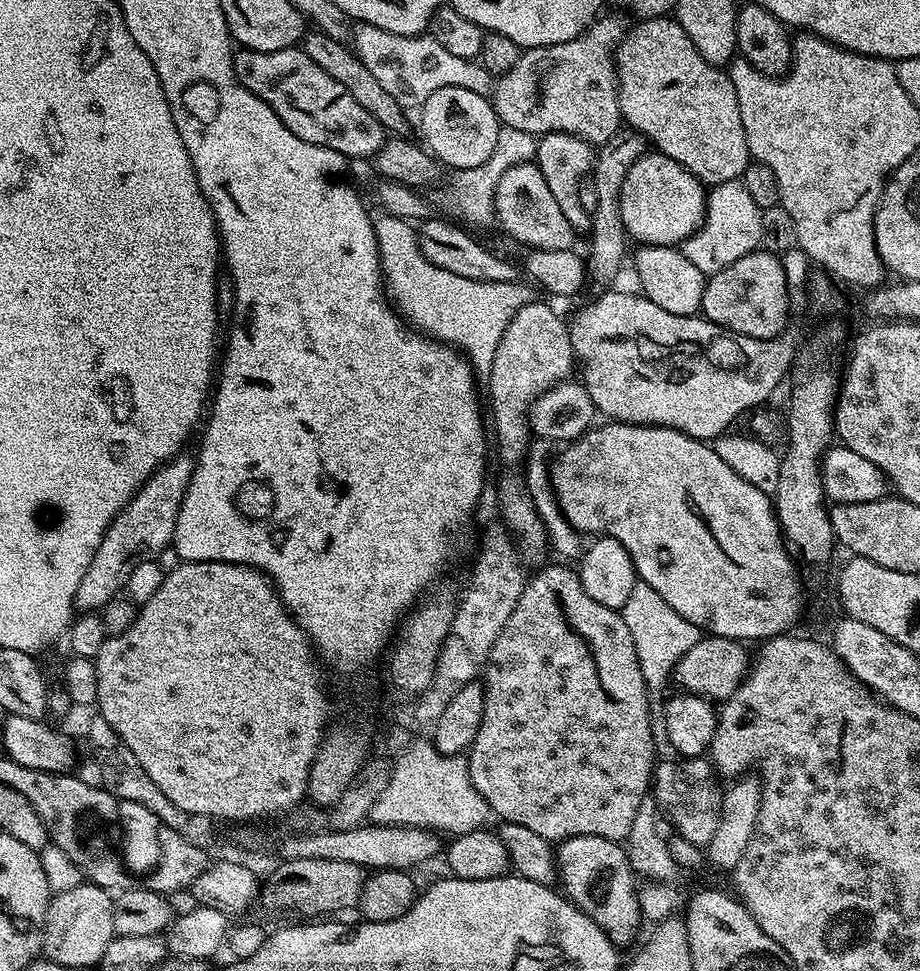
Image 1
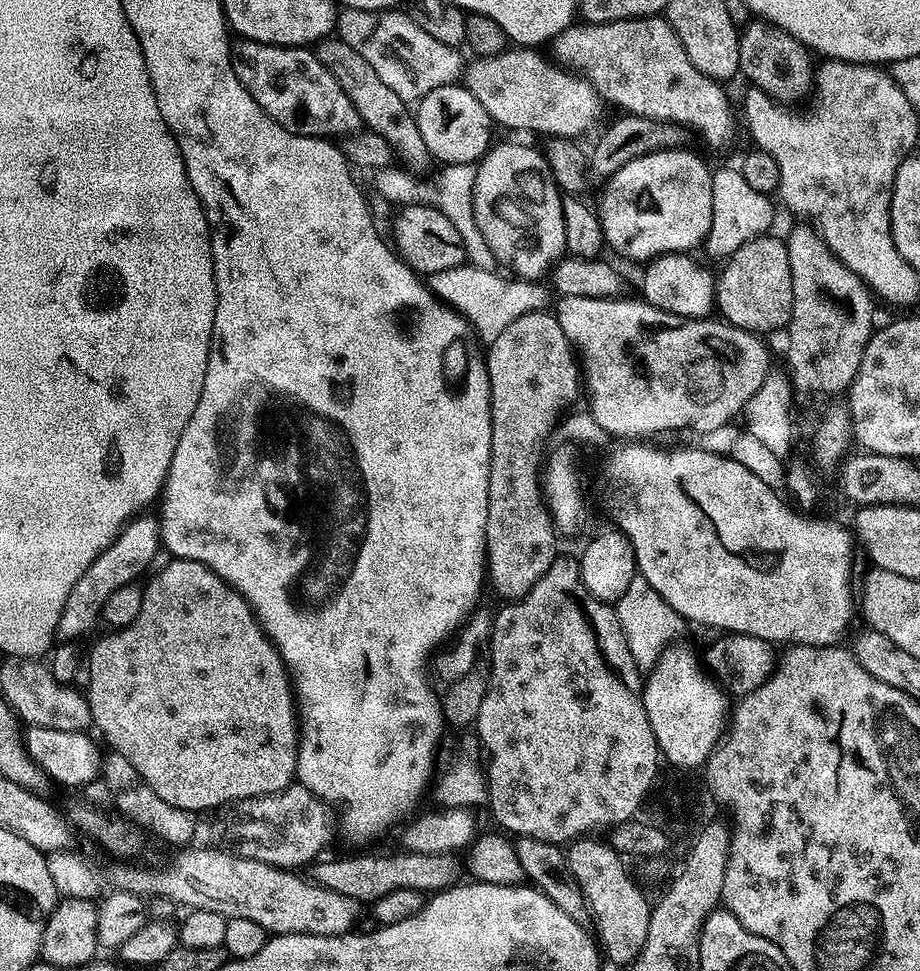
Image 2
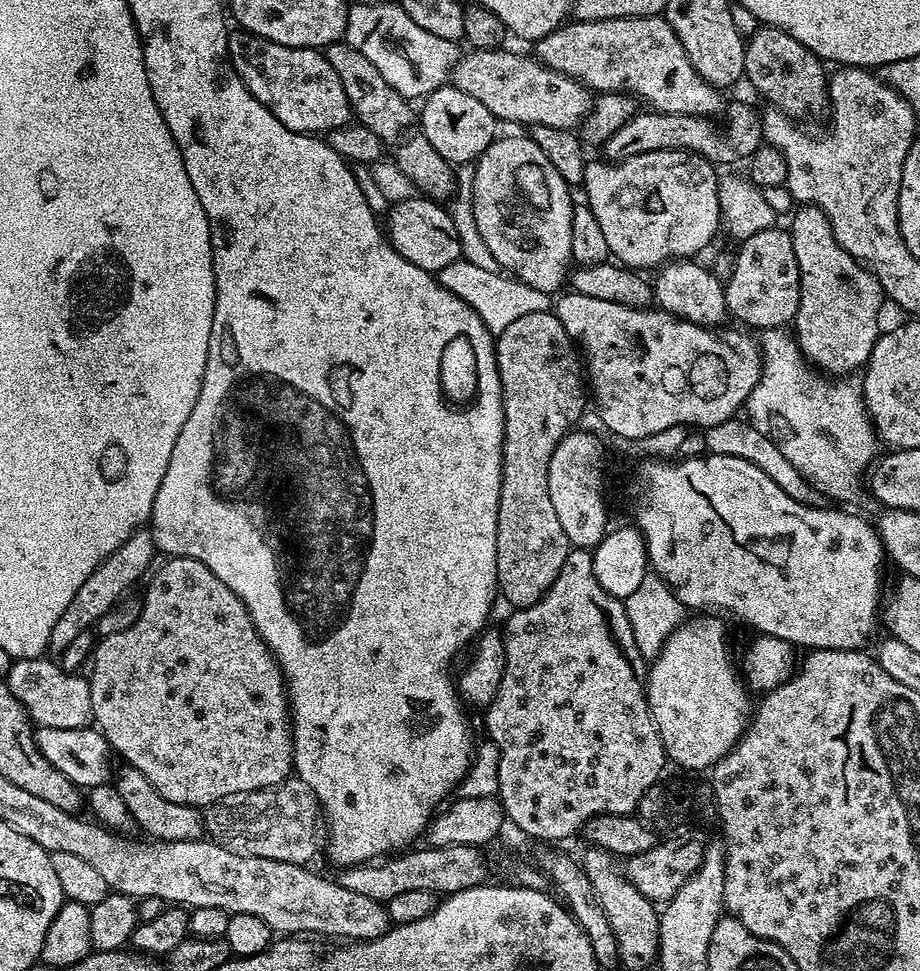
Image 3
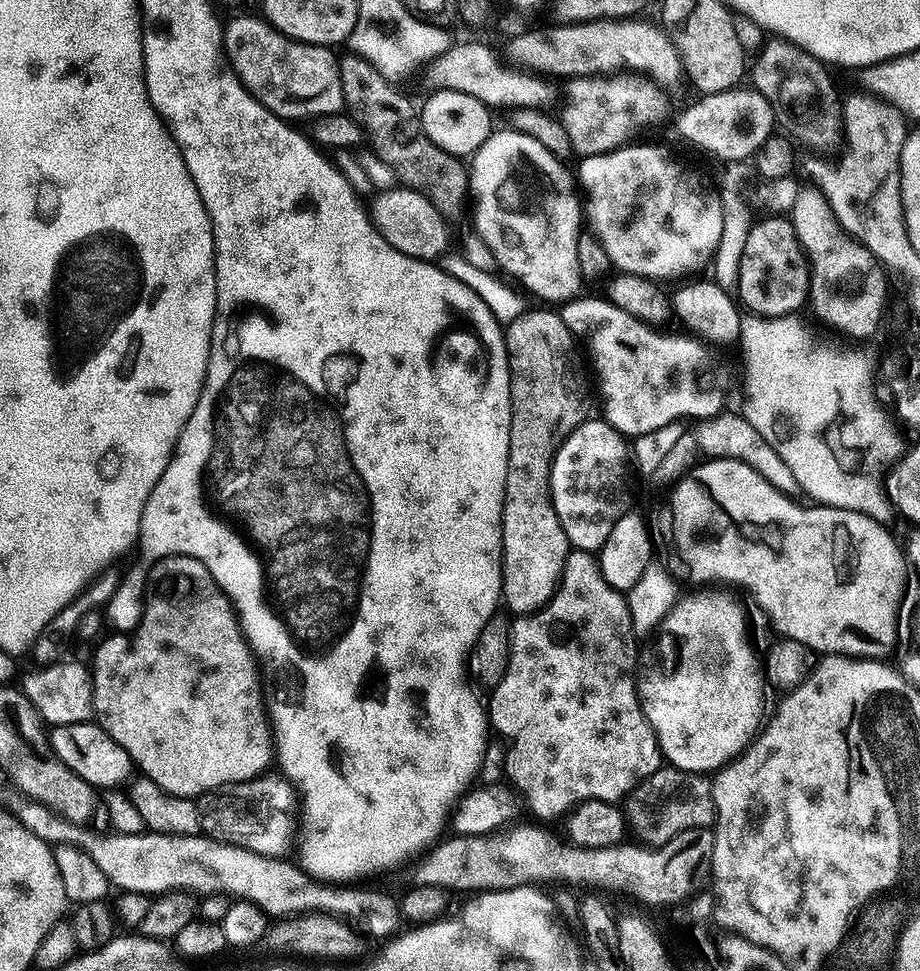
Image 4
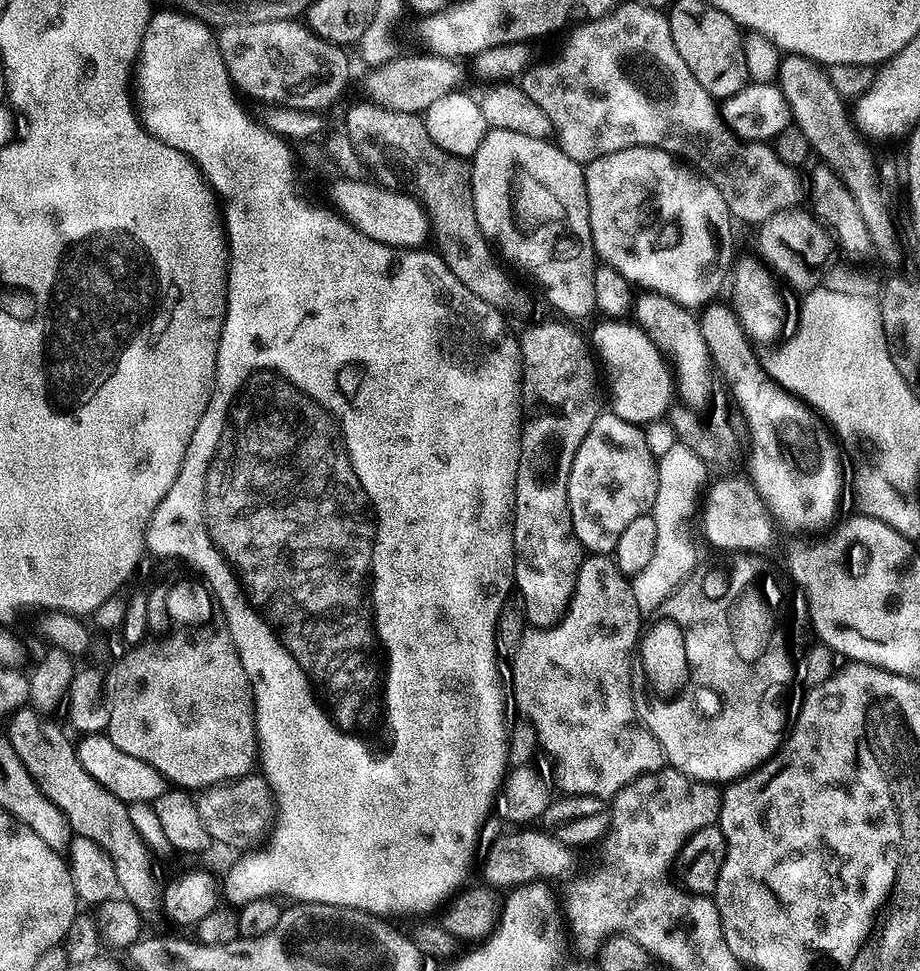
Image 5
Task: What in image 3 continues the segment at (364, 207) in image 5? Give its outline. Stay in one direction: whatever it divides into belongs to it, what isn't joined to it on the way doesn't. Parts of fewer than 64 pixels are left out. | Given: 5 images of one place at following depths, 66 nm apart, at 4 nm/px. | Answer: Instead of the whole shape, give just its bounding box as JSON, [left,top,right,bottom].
[386,198,461,274]

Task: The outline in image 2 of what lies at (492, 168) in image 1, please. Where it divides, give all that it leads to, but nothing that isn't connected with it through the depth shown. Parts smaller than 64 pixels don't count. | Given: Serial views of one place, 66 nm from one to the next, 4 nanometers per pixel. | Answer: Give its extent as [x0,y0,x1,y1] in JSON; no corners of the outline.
[373,164,497,272]

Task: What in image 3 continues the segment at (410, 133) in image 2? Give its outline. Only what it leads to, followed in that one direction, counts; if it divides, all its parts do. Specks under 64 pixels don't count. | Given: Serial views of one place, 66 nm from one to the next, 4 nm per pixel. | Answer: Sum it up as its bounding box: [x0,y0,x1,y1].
[323,42,457,200]

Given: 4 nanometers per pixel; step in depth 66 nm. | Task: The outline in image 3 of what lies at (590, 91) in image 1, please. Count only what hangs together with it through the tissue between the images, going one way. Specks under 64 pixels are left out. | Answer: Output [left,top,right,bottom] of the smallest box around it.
[451,48,590,130]

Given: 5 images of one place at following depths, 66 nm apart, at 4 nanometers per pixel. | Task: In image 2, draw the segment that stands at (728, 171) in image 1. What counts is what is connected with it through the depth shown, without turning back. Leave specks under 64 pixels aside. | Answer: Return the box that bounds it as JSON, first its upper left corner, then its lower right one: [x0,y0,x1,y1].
[550,15,736,148]

